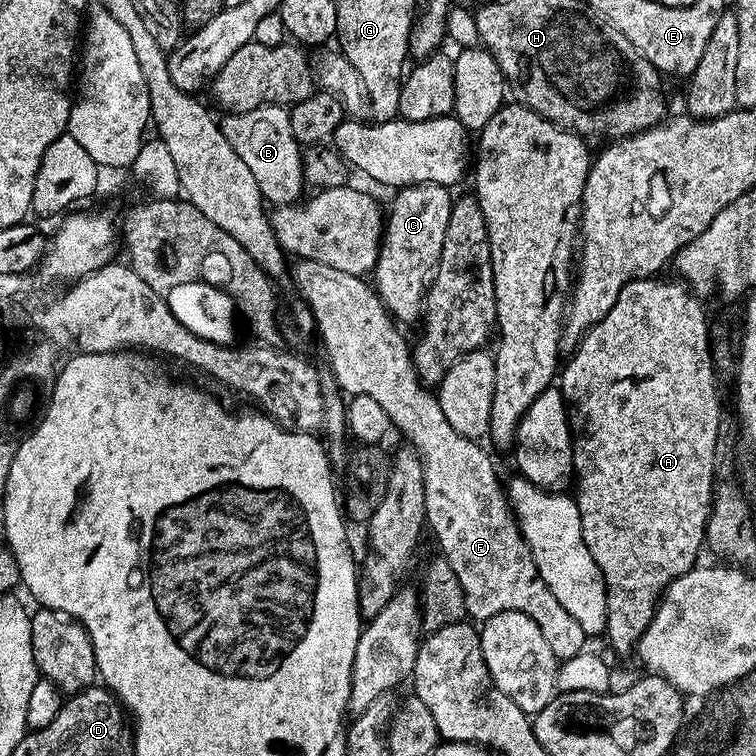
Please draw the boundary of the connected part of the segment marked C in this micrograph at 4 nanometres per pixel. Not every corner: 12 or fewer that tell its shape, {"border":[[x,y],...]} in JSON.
{"border":[[395,193],[374,289],[401,325],[421,319],[454,196]]}

